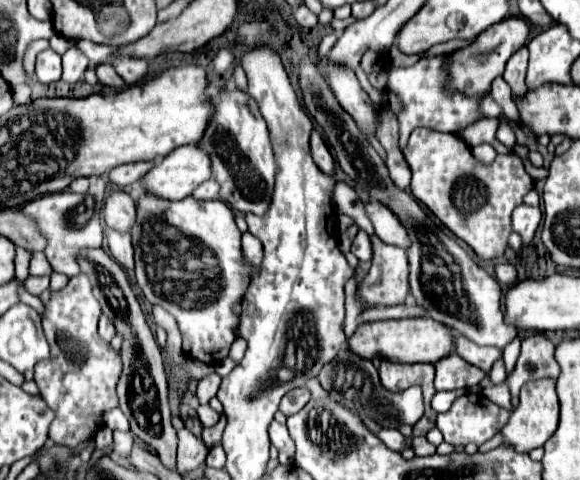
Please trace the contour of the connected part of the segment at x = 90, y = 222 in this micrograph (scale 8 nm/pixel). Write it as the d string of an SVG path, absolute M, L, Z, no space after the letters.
M97 177L89 191L85 195L77 195L71 191L63 193L53 193L53 195L43 195L39 199L29 201L21 213L35 219L37 229L41 231L43 237L47 237L47 247L45 247L45 257L53 271L65 273L67 277L75 277L79 269L79 255L83 249L97 249L103 241L103 229L101 229L101 207L103 207L103 197L105 197L105 177Z

